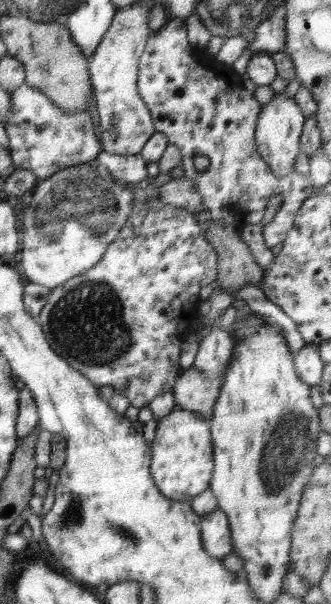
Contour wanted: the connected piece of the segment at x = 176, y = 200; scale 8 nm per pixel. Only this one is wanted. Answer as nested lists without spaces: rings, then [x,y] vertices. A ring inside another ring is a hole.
[[[185,177],[173,179],[162,186],[158,186],[160,200],[164,204],[181,206],[195,214],[203,207],[201,193],[196,185]]]

